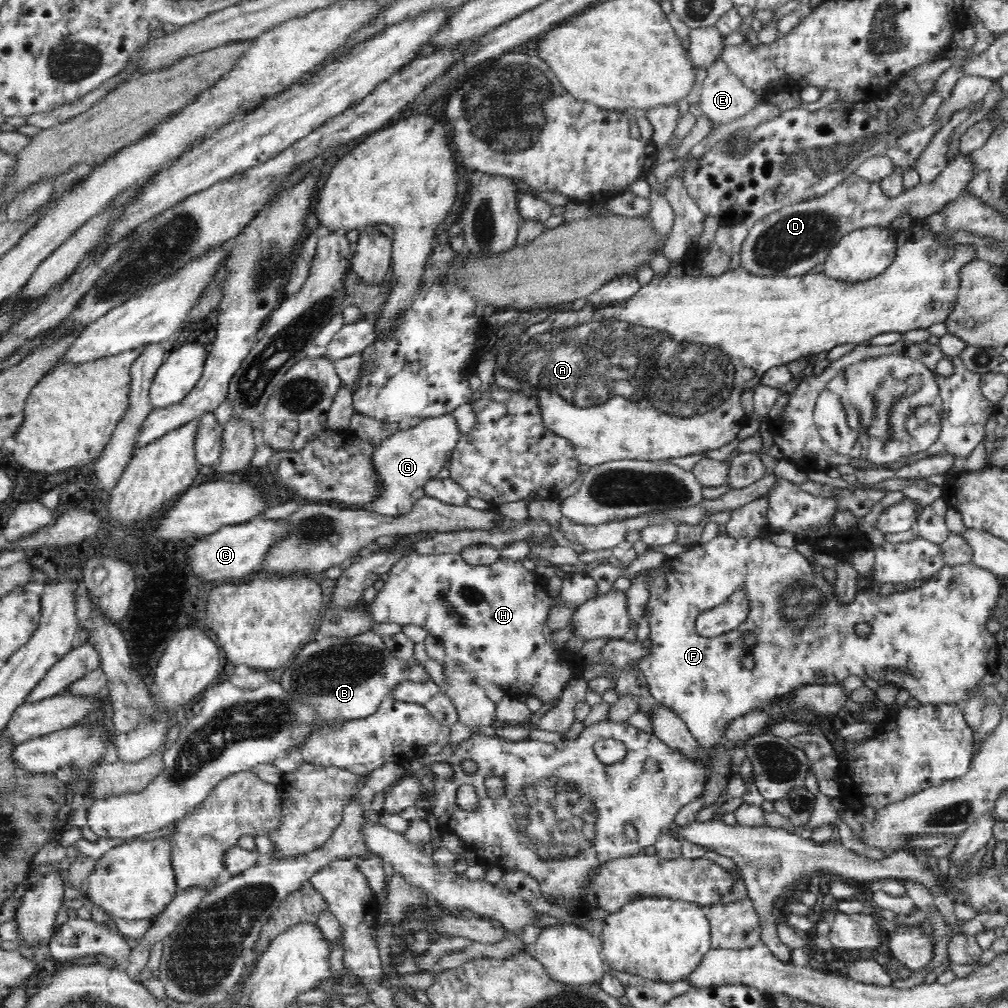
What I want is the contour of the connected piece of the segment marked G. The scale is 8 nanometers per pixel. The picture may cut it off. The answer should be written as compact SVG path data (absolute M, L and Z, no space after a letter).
M450 413L425 417L414 427L386 436L373 453L373 462L383 483L383 494L378 501L372 503L372 511L392 517L408 514L415 501L410 496L412 492L435 478L451 459L462 435L458 419L454 413Z

